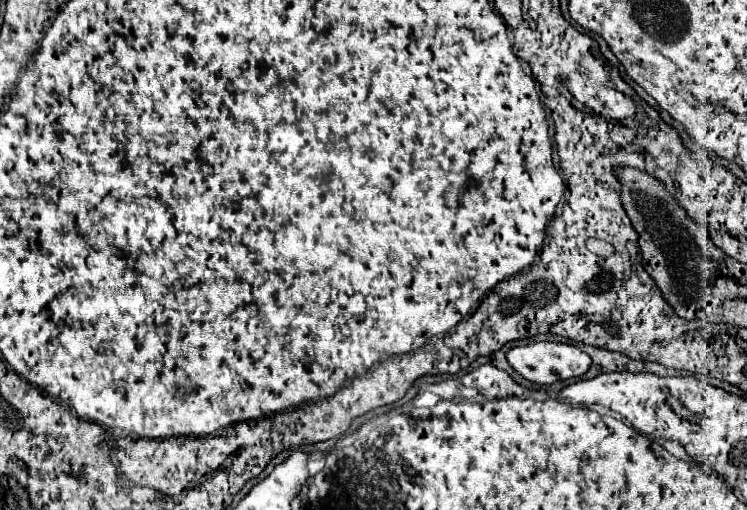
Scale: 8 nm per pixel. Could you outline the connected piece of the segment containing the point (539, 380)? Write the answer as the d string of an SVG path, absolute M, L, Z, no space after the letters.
M533 342L527 346L517 346L507 352L507 360L515 372L519 372L525 380L535 384L553 384L559 380L569 380L583 376L589 366L591 358L573 344L559 344L559 342Z

